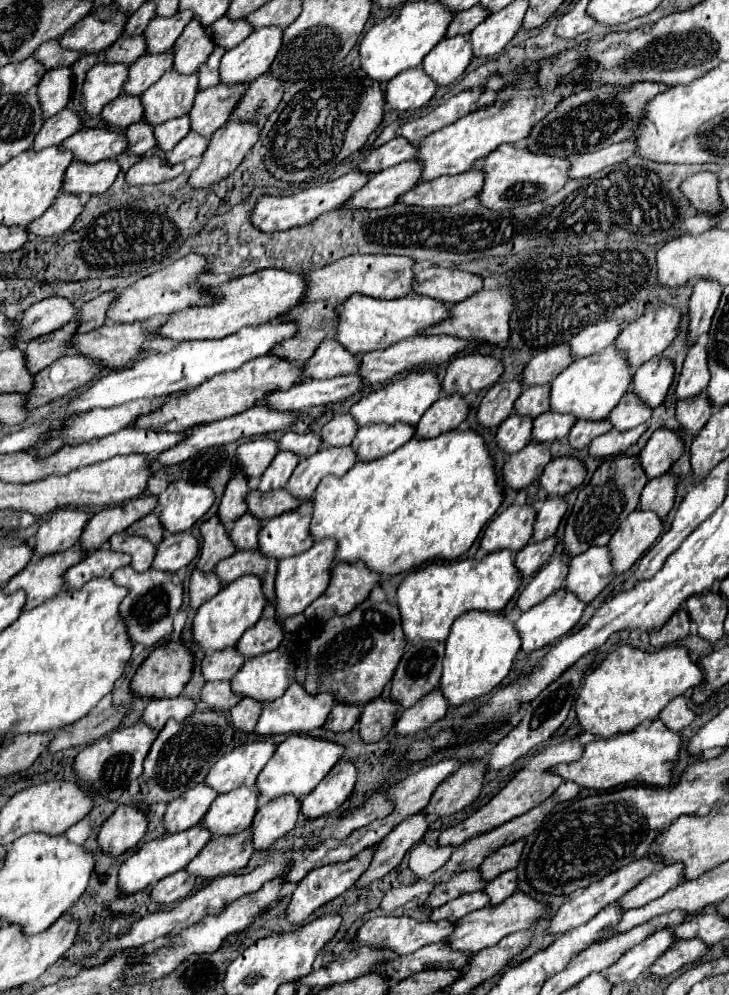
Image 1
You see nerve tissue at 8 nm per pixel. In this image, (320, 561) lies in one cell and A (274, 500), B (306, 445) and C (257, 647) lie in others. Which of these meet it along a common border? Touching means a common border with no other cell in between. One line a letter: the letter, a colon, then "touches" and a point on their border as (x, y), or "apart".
A: apart
B: apart
C: touches (277, 623)

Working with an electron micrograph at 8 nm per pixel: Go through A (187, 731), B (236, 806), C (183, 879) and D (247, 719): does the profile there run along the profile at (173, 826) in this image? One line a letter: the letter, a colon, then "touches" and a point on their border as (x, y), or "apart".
A: touches (185, 791)
B: touches (207, 809)
C: apart
D: apart

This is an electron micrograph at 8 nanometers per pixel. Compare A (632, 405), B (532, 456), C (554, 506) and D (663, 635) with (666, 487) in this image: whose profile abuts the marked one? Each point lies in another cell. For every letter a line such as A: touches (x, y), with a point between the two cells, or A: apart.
A: apart
B: apart
C: apart
D: apart

